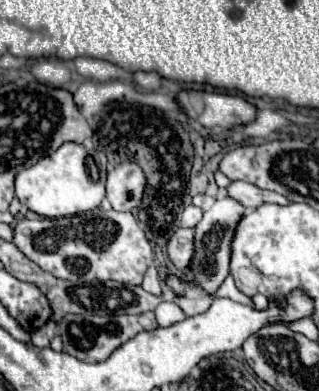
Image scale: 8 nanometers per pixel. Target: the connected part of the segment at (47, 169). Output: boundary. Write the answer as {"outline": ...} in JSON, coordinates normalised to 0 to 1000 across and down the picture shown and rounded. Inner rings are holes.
{"outline":[[[194,368],[176,389],[138,399],[107,425],[50,450],[50,501],[100,542],[144,558],[232,552],[313,527],[326,506],[326,460],[288,460],[270,425],[276,389],[257,368]]]}

